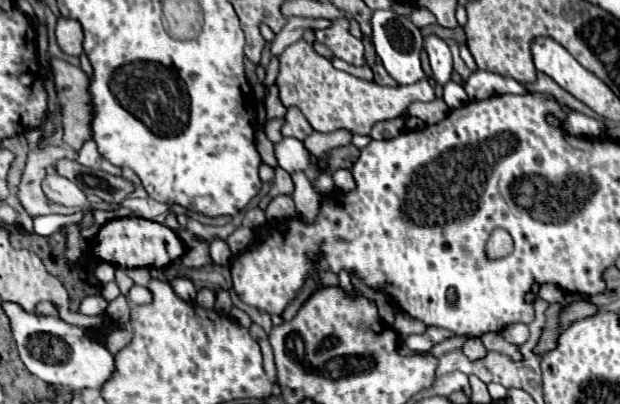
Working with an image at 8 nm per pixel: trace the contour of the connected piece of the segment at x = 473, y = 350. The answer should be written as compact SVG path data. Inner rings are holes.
M469 338L465 342L465 346L463 346L463 352L465 352L465 356L471 362L477 362L477 360L481 360L481 358L487 356L487 350L485 350L485 346L483 346L483 342L479 338Z

